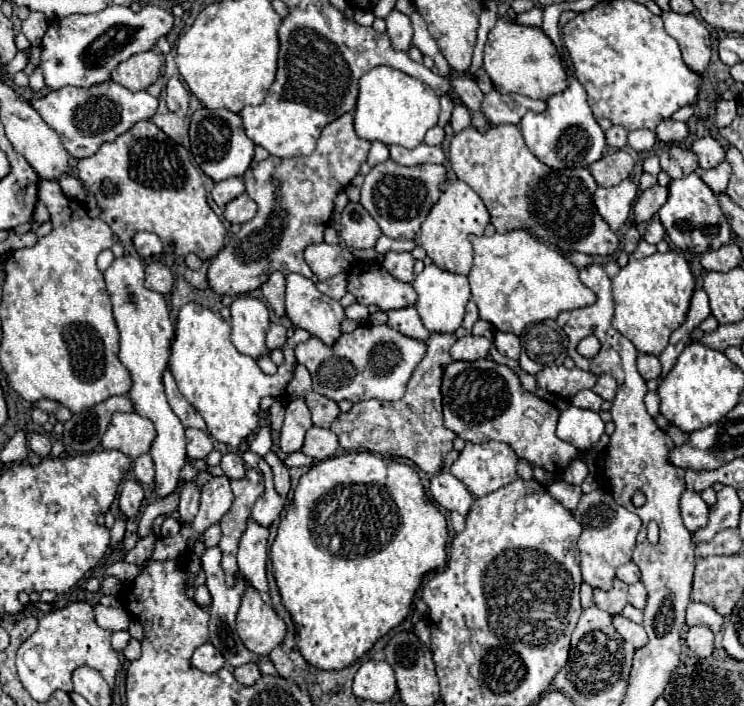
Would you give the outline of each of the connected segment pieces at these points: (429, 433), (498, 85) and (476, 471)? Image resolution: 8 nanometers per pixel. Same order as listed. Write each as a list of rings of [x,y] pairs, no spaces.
[[[434,332],[426,342],[426,356],[420,360],[412,372],[406,394],[402,400],[384,402],[384,400],[364,400],[356,402],[348,414],[338,414],[332,422],[332,432],[340,438],[342,450],[366,450],[382,456],[402,456],[410,458],[418,468],[428,476],[440,474],[444,470],[444,456],[452,450],[456,434],[452,434],[442,424],[442,396],[440,396],[440,378],[444,366],[452,360],[450,348],[456,342],[452,332]]]
[[[498,18],[496,26],[488,34],[484,48],[484,70],[488,72],[494,88],[500,94],[522,94],[536,100],[548,100],[554,94],[562,94],[568,88],[568,74],[562,68],[562,60],[554,42],[542,28],[522,26],[508,18]]]
[[[468,442],[466,448],[460,452],[460,458],[452,464],[450,472],[458,480],[462,480],[474,496],[486,496],[518,478],[516,462],[518,462],[518,458],[516,458],[514,450],[504,442],[482,442],[482,444]]]

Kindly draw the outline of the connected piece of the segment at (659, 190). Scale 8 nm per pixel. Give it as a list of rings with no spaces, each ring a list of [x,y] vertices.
[[[652,186],[648,190],[644,190],[636,202],[634,202],[634,208],[632,208],[632,214],[634,214],[634,222],[640,224],[640,222],[648,222],[652,220],[652,216],[660,210],[660,206],[666,202],[668,198],[668,190],[662,188],[662,186]]]

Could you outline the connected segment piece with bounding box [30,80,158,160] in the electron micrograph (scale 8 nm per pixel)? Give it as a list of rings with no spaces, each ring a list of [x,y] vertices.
[[[108,80],[90,88],[64,86],[58,90],[50,90],[42,98],[34,98],[32,108],[46,120],[46,124],[56,130],[62,144],[76,160],[88,158],[98,152],[104,142],[114,142],[120,134],[128,132],[136,122],[150,120],[158,109],[158,98],[148,92],[130,92],[128,88]]]

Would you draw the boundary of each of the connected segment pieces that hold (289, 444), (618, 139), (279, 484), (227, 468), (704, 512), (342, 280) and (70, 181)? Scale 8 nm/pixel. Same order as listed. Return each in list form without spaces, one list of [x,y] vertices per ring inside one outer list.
[[[294,400],[286,406],[286,418],[280,428],[280,448],[286,454],[298,452],[304,446],[304,434],[312,426],[310,410],[304,400]]]
[[[612,126],[610,130],[606,130],[606,142],[610,148],[626,148],[628,130],[624,126]]]
[[[270,452],[268,456],[264,456],[264,460],[272,466],[272,472],[274,472],[274,488],[276,492],[286,498],[288,490],[290,490],[290,476],[288,476],[288,468],[284,466],[284,462],[274,454]]]
[[[224,454],[222,462],[220,462],[220,468],[224,470],[224,474],[228,478],[242,478],[246,474],[244,460],[238,454]]]
[[[684,492],[680,500],[682,520],[690,532],[696,532],[708,524],[708,506],[696,492]]]
[[[338,274],[338,276],[330,278],[328,282],[316,282],[316,286],[322,294],[340,300],[346,294],[346,274]]]
[[[64,175],[60,178],[58,183],[64,194],[66,194],[69,198],[84,200],[87,196],[87,191],[85,194],[82,182],[76,177]]]

